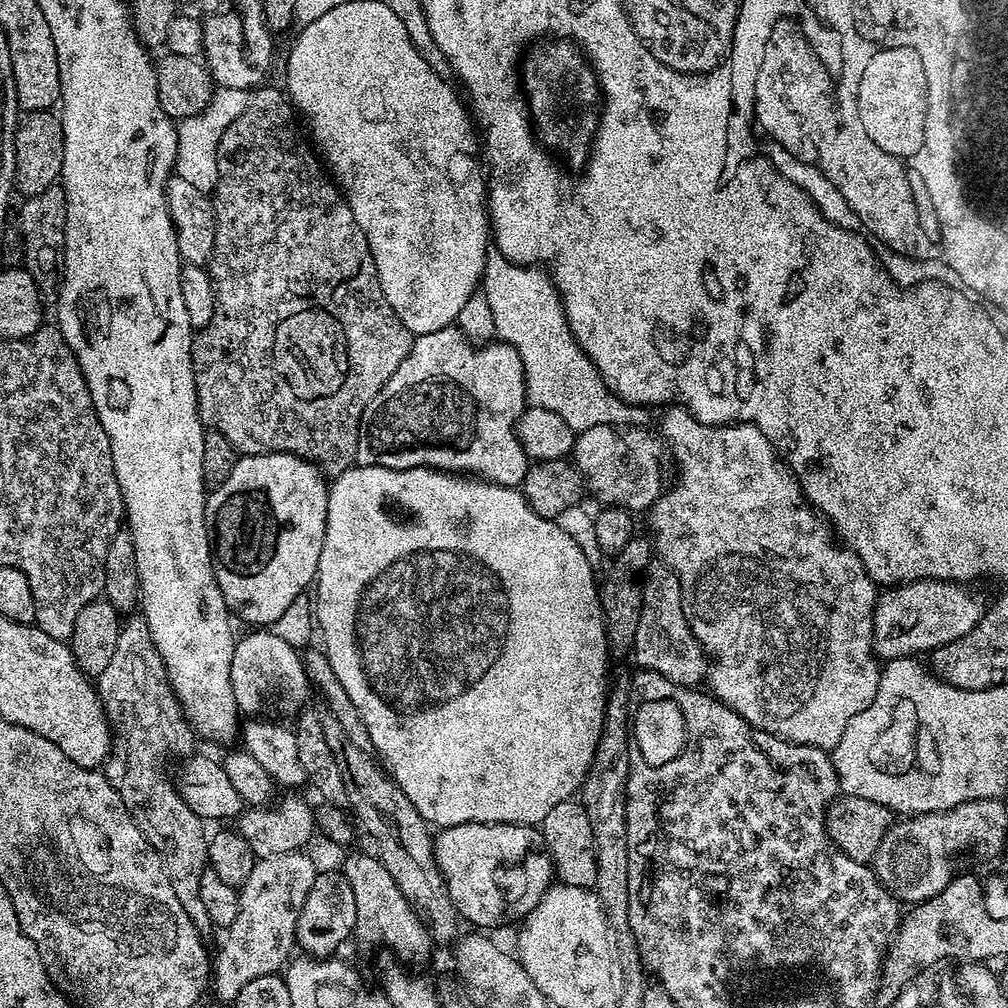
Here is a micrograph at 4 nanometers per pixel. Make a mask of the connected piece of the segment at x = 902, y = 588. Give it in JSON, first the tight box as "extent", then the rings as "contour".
{"extent":[872,580,986,661],"contour":[[[916,580],[912,584],[888,586],[879,593],[874,618],[872,619],[872,650],[881,661],[897,660],[903,656],[919,657],[919,652],[930,654],[935,648],[946,646],[962,634],[970,634],[974,630],[986,608],[971,592],[971,587],[955,580]]]}

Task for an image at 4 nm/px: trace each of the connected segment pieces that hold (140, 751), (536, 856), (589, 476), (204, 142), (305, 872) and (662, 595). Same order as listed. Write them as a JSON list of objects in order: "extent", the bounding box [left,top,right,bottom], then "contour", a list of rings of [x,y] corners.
[{"extent":[95,615,214,934],"contour":[[[129,615],[121,623],[118,646],[114,646],[114,655],[95,681],[95,686],[113,734],[112,751],[102,765],[104,777],[110,786],[114,786],[118,798],[122,798],[132,821],[164,859],[170,886],[174,886],[174,894],[178,902],[182,902],[182,910],[186,910],[197,930],[208,934],[208,931],[213,931],[214,925],[198,894],[202,874],[208,867],[209,837],[206,832],[204,836],[206,824],[198,814],[194,814],[194,810],[190,810],[190,806],[186,806],[175,783],[164,777],[163,768],[168,756],[184,758],[193,751],[194,733],[176,700],[166,666],[150,638],[143,615]]]},{"extent":[435,824,553,930],"contour":[[[459,824],[435,833],[436,865],[448,884],[448,893],[457,913],[480,930],[492,930],[499,924],[523,921],[538,906],[544,891],[553,883],[551,857],[542,847],[541,833],[527,824]]]},{"extent":[574,426,666,514],"contour":[[[590,426],[590,430],[579,433],[575,437],[575,447],[574,447],[574,463],[576,469],[580,472],[580,477],[584,480],[585,489],[589,493],[592,492],[601,501],[599,502],[604,506],[615,506],[618,508],[627,508],[629,512],[633,514],[647,513],[651,509],[652,503],[659,498],[659,496],[665,491],[666,483],[664,484],[664,456],[666,460],[666,445],[663,440],[660,439],[659,435],[655,431],[649,430],[644,426],[625,426],[621,429],[611,428],[610,426]]]},{"extent":[175,88,250,193],"contour":[[[221,88],[213,91],[206,110],[194,114],[190,118],[179,121],[176,124],[176,137],[178,138],[178,150],[176,151],[175,175],[181,176],[190,186],[196,187],[206,193],[216,191],[216,183],[220,181],[218,170],[218,142],[222,142],[222,134],[226,134],[226,126],[238,118],[246,110],[250,96],[242,88]]]},{"extent":[212,851,318,1004],"contour":[[[303,851],[287,852],[257,860],[250,877],[239,889],[239,908],[234,922],[223,931],[220,946],[212,960],[212,991],[218,1001],[231,1004],[236,1000],[242,987],[252,982],[254,978],[275,975],[279,973],[291,959],[292,948],[295,949],[298,914],[305,904],[307,895],[314,884],[318,866]]]},{"extent":[632,563,710,685],"contour":[[[649,563],[643,586],[642,614],[638,618],[638,630],[632,643],[632,652],[640,663],[639,667],[645,672],[662,674],[662,678],[670,678],[670,682],[675,684],[703,685],[710,660],[686,622],[686,614],[682,610],[682,590],[675,572],[666,564]]]}]

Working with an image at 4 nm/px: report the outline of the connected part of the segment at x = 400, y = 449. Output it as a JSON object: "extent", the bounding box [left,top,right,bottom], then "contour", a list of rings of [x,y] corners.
{"extent":[356,327,530,489],"contour":[[[456,327],[434,330],[434,334],[422,334],[415,337],[412,342],[410,354],[398,366],[396,373],[382,386],[378,394],[362,410],[360,419],[360,429],[358,430],[358,450],[356,451],[356,464],[365,464],[374,466],[380,464],[384,468],[393,468],[394,470],[406,470],[407,468],[437,468],[440,472],[451,472],[453,474],[471,474],[473,477],[487,480],[494,484],[501,484],[507,488],[519,489],[526,478],[530,459],[525,454],[523,446],[516,436],[516,423],[526,409],[526,386],[524,385],[524,371],[522,370],[522,360],[518,358],[518,352],[503,342],[488,342],[483,346],[477,346],[468,340],[467,337]]]}

